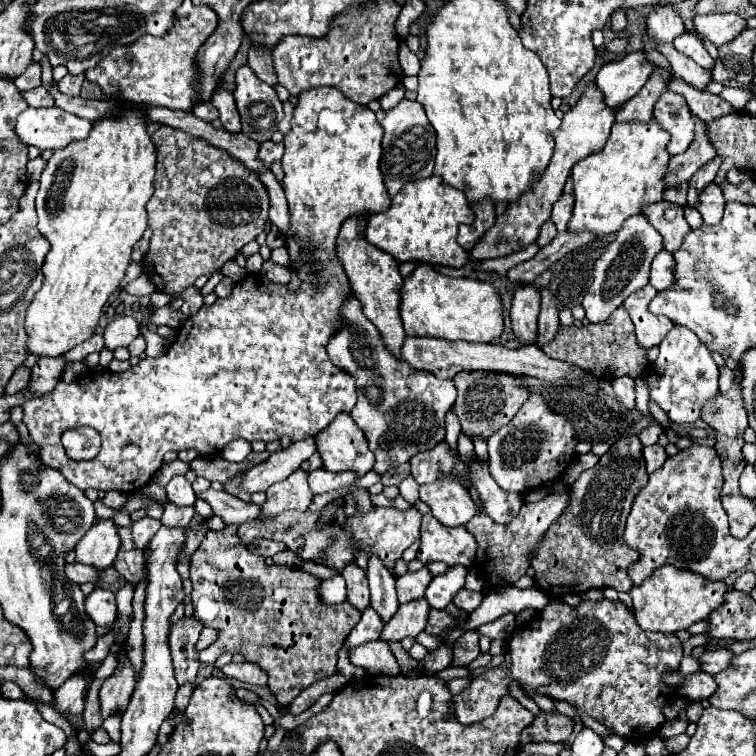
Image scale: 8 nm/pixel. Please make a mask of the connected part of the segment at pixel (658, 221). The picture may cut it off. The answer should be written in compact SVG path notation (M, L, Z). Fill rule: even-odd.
M662 200L658 204L646 204L646 208L642 208L642 214L662 234L664 250L674 252L680 248L682 238L690 230L688 222L682 216L682 206Z

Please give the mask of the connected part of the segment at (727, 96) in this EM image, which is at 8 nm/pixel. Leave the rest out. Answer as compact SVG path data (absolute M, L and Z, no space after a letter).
M724 88L718 96L720 96L722 100L726 100L726 102L730 102L736 110L742 110L744 104L752 98L752 94L746 92L746 90L742 90L742 88Z

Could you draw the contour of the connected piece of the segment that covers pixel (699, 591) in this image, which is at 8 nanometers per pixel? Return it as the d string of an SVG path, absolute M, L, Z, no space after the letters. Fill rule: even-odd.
M662 566L642 584L634 584L630 596L634 600L634 616L642 630L648 632L676 632L686 630L698 620L706 620L712 610L724 602L726 584L720 580L708 580L690 570L680 570L676 566Z

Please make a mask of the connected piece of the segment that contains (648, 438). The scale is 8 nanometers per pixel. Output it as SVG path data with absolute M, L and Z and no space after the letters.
M654 424L654 426L648 426L646 430L642 430L642 434L640 434L638 438L640 438L640 442L642 442L644 446L656 444L656 442L658 442L658 436L660 436L660 430L662 430L662 428L658 428L656 424Z

